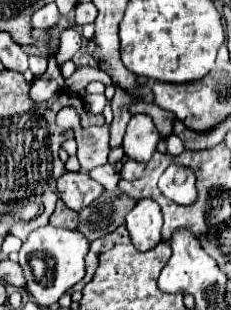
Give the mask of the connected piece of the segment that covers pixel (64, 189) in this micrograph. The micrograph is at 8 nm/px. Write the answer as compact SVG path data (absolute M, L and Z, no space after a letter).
M66 172L58 178L58 192L64 204L76 212L92 204L104 188L84 172Z

